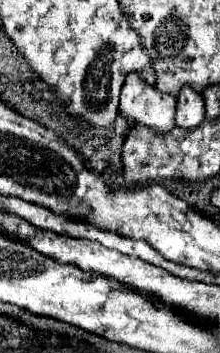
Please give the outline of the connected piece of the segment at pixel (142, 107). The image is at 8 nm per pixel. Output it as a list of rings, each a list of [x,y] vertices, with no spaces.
[[[134,73],[128,75],[120,93],[120,115],[126,121],[150,127],[156,135],[166,135],[176,127],[174,113],[176,99],[172,95],[158,93]]]

